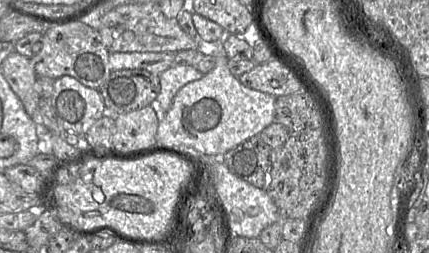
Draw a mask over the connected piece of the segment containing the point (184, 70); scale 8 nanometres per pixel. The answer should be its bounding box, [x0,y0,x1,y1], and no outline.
[155,65,204,112]

